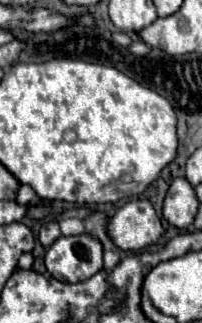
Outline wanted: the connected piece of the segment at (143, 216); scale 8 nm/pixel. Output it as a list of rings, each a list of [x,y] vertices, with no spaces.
[[[131,200],[109,220],[109,236],[125,252],[137,252],[155,244],[165,228],[149,200]]]

